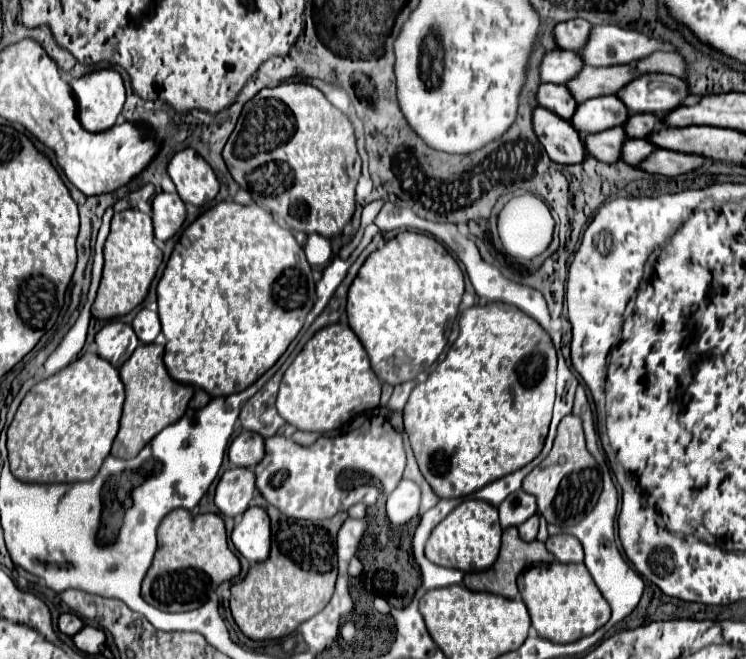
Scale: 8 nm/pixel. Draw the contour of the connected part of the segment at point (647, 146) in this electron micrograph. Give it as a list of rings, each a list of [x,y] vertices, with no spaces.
[[[627,139],[619,153],[619,161],[627,165],[637,165],[639,161],[643,161],[643,157],[647,157],[653,151],[657,151],[657,147],[645,139]]]

